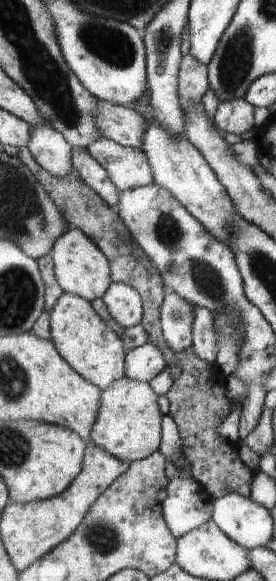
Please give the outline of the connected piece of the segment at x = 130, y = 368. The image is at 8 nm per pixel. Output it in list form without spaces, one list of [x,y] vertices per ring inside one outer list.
[[[148,341],[136,349],[129,350],[125,359],[125,375],[130,379],[149,383],[167,368],[163,351]]]

